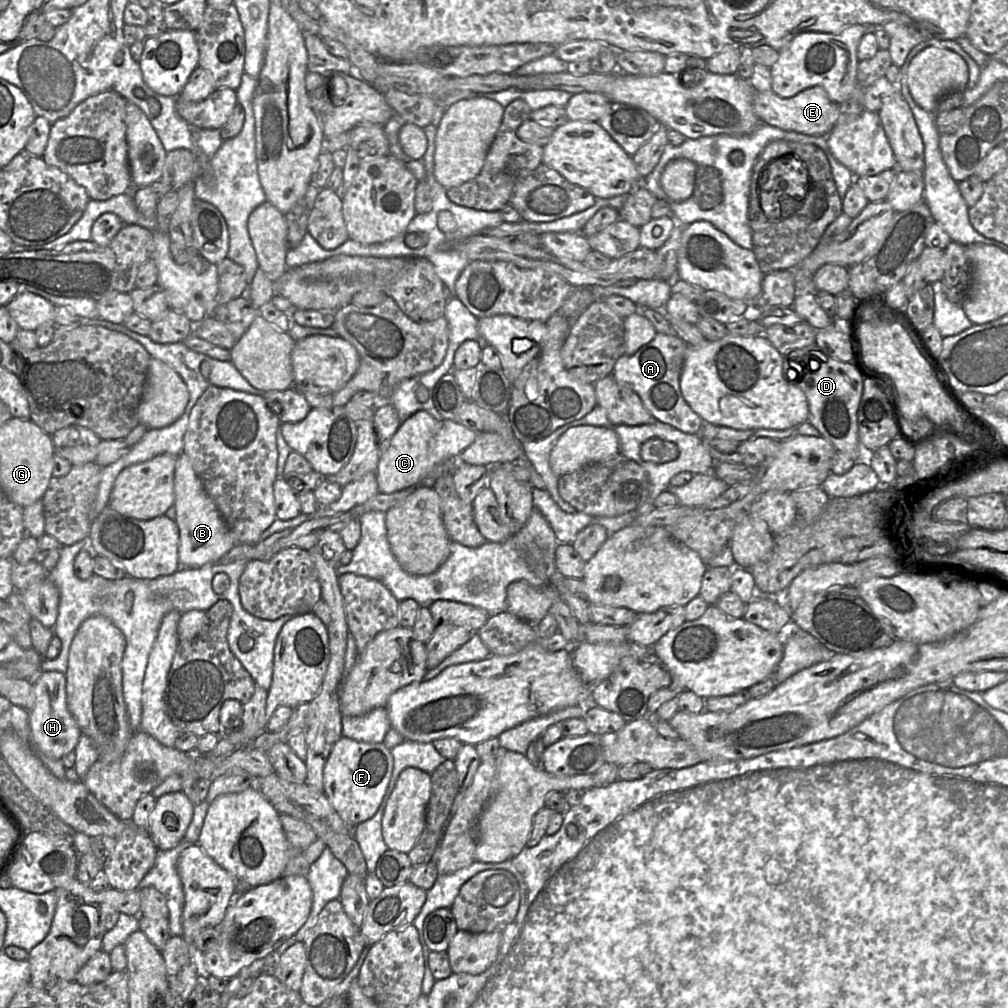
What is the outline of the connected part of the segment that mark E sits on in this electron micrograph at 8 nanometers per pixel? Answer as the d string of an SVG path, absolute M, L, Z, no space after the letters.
M820 86L805 89L790 98L782 98L772 90L756 91L753 99L753 109L761 123L810 136L827 136L834 129L839 117L838 105L829 99Z

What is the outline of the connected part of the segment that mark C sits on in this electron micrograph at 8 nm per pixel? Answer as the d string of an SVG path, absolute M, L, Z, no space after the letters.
M420 410L402 422L388 448L380 454L376 470L380 494L393 494L417 484L438 464L458 456L471 445L480 433L454 420L436 420Z

